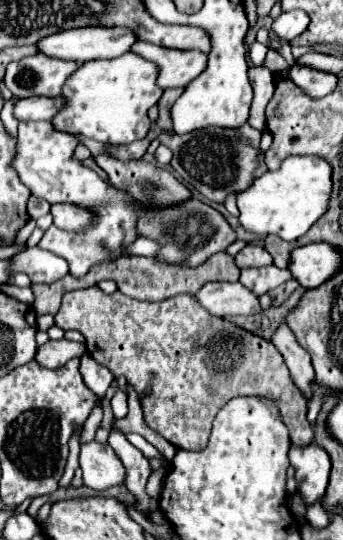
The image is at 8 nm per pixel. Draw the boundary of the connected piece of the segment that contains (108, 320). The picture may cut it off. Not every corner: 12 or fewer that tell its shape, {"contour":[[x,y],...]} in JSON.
{"contour":[[62,299],[54,317],[140,397],[146,425],[204,449],[226,401],[278,403],[312,443],[306,397],[270,341],[160,303]]}

